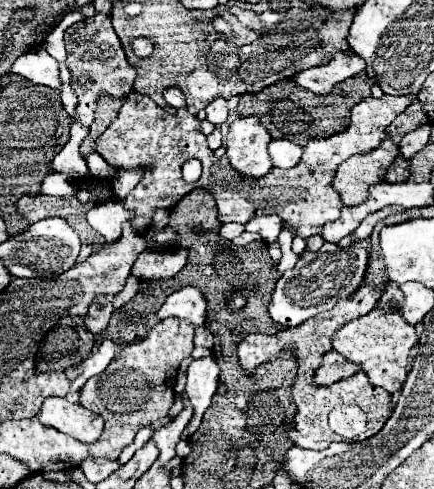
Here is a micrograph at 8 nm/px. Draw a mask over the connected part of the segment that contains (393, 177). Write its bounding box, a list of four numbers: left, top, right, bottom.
[386,158,410,182]

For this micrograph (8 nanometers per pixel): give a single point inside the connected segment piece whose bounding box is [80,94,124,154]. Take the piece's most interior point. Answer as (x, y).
(108, 107)

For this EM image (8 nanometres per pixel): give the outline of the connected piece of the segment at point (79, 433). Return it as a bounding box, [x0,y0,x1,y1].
[38,398,104,444]

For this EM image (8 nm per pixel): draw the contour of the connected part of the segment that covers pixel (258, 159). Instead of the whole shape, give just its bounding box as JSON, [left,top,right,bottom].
[226,116,274,176]

